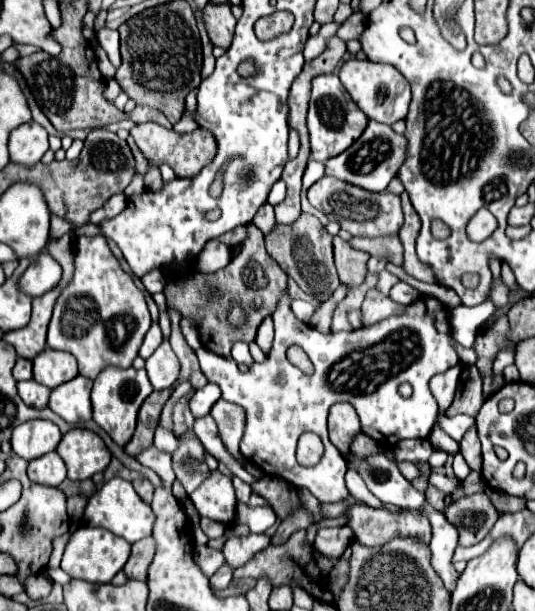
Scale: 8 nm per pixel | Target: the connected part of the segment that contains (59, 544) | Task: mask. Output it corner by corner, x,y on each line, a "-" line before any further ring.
69,532
56,538
53,541
53,552
51,554
48,567
60,567
60,562
71,535

